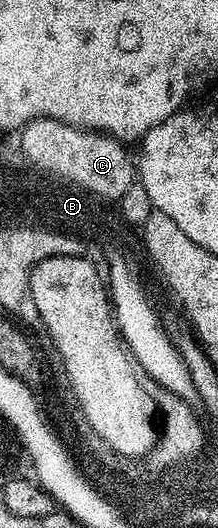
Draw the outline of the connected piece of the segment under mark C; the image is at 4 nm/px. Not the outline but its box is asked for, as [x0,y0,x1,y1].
[22,119,134,195]

